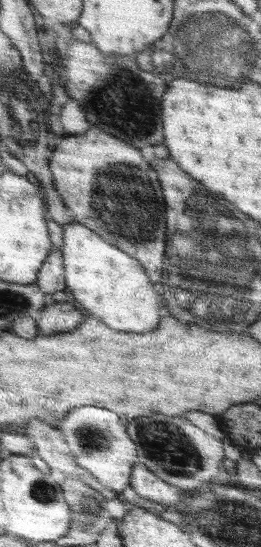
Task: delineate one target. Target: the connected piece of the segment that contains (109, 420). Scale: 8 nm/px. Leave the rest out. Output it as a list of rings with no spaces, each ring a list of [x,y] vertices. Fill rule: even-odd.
[[[95,406],[73,408],[63,420],[57,422],[57,430],[65,436],[77,464],[91,473],[103,487],[122,492],[130,485],[129,478],[137,464],[137,450],[115,412]]]

